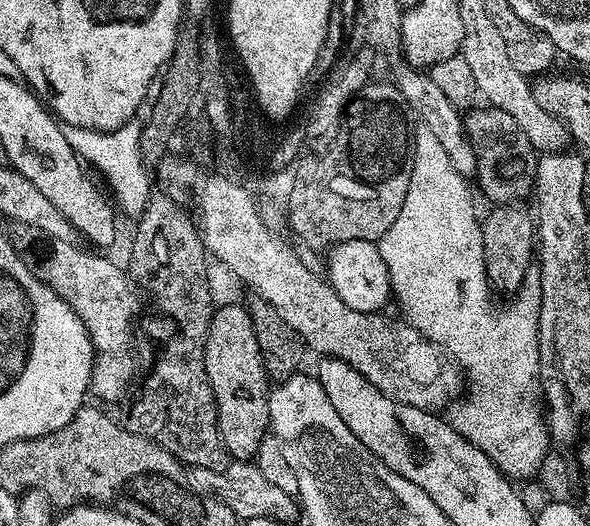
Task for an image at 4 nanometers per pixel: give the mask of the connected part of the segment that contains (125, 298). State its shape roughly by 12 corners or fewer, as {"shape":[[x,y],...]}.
{"shape":[[51,246],[36,278],[76,312],[96,353],[125,352],[141,290],[110,258]]}

